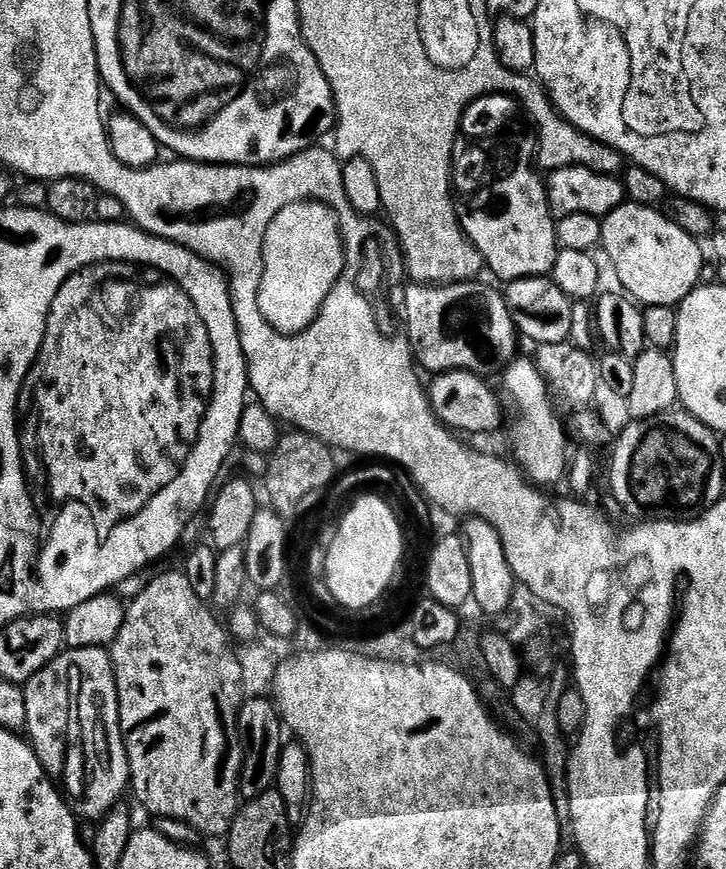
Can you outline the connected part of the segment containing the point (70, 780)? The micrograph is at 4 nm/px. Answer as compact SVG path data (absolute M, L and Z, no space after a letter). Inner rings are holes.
M107 647L68 648L28 683L23 685L26 698L26 736L36 751L38 762L44 771L58 782L71 809L81 821L103 820L107 812L121 803L130 788L128 755L124 745L124 733L120 728L120 707L116 693L116 675L112 669L112 657Z

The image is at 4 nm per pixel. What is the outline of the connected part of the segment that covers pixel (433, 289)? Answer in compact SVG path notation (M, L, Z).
M479 279L435 286L412 282L409 283L409 288L407 285L403 289L402 324L406 329L406 339L412 345L412 355L425 373L428 371L428 374L439 374L462 370L463 372L477 372L479 376L488 378L491 377L491 372L503 373L504 369L517 359L518 333L516 324L512 321L512 311L508 308L508 303L504 301L503 291L499 287L491 288L488 284L480 283Z

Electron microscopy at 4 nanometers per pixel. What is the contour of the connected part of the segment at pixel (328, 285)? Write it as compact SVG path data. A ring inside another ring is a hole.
M317 200L284 207L267 227L258 306L270 326L286 336L304 332L324 306L330 290L345 275L344 235L335 209Z

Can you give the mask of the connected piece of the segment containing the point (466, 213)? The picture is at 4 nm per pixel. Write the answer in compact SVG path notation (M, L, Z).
M539 171L516 172L512 180L499 184L495 190L490 190L488 196L478 198L474 206L462 209L458 215L463 235L482 254L487 271L492 271L501 282L551 273L561 247L556 238L557 221L548 209L548 190Z

